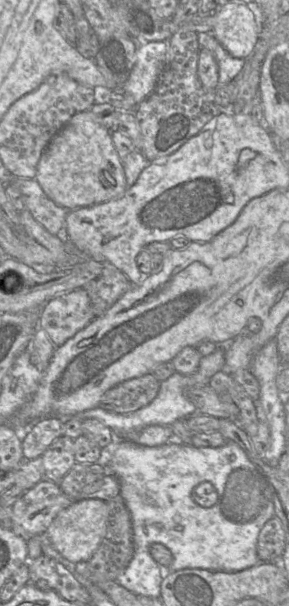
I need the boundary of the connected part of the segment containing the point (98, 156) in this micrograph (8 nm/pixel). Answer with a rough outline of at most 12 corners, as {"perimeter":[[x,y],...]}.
{"perimeter":[[91,111],[52,138],[35,179],[68,211],[128,188]]}

